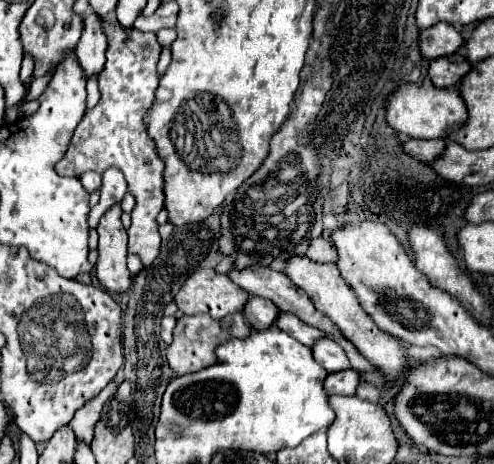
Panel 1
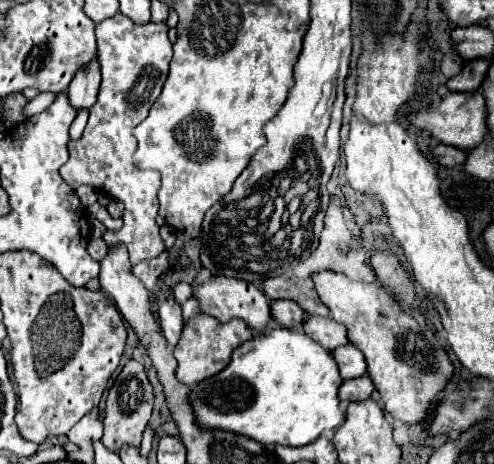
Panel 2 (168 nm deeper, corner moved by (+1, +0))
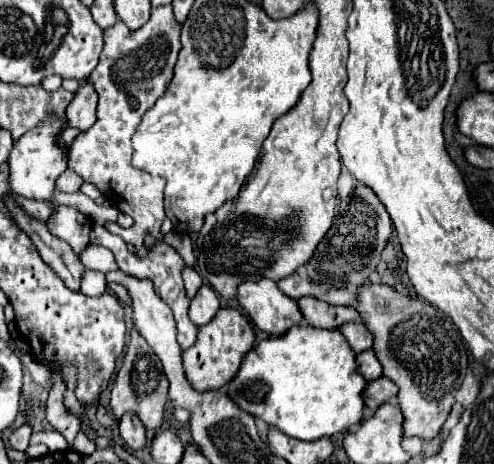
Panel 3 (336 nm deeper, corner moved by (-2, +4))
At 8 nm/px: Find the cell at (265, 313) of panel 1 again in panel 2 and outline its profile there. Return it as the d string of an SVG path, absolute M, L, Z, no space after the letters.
M271 301L271 317L279 327L299 327L303 323L303 309L295 301Z

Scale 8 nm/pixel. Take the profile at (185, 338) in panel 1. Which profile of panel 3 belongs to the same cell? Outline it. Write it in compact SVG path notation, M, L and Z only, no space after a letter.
M232 307L220 309L212 323L200 327L198 341L188 351L184 351L184 369L188 381L198 391L212 391L228 385L234 379L234 373L238 373L242 357L254 347L254 343L256 331L250 321Z

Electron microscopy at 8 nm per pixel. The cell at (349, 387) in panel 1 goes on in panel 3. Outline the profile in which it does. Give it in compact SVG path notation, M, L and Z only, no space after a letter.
M380 377L376 381L370 381L368 387L366 387L366 393L364 393L366 407L376 411L382 403L386 403L392 397L396 397L396 393L398 393L398 387L388 377Z

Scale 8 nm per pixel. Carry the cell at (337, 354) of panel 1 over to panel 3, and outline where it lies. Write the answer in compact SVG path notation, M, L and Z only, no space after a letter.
M362 351L358 357L358 369L362 369L362 375L368 379L368 381L374 381L378 377L382 377L382 365L380 361L376 359L374 351Z

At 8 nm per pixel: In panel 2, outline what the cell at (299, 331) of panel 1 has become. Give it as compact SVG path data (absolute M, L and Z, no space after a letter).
M307 315L307 321L303 321L303 331L317 341L319 345L323 345L325 349L333 351L339 345L349 343L347 341L347 331L343 325L339 325L337 321L333 321L331 317L315 317L315 315Z

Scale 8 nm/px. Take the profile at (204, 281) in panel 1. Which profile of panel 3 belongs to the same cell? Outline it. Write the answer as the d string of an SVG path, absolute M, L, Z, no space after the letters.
M270 279L242 283L236 299L250 315L250 321L272 337L284 335L290 327L302 323L304 319L296 301L286 297Z

